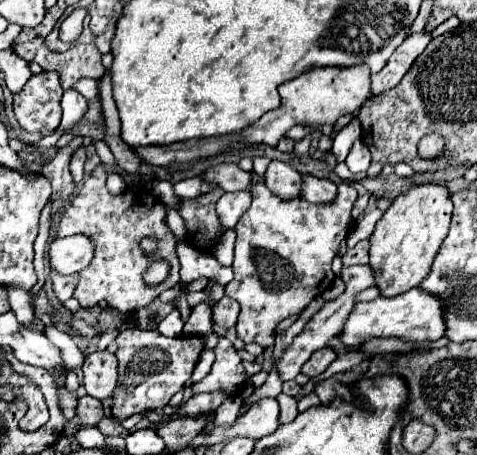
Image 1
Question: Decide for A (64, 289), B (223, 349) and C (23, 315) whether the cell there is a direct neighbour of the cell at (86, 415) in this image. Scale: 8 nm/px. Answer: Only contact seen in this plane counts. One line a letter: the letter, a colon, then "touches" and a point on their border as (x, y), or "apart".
A: apart
B: apart
C: apart

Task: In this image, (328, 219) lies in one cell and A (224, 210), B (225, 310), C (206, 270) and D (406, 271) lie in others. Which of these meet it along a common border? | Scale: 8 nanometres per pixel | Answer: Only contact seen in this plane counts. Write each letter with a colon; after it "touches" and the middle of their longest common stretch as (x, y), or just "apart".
A: touches (245, 211)
B: touches (238, 305)
C: touches (233, 276)
D: apart

